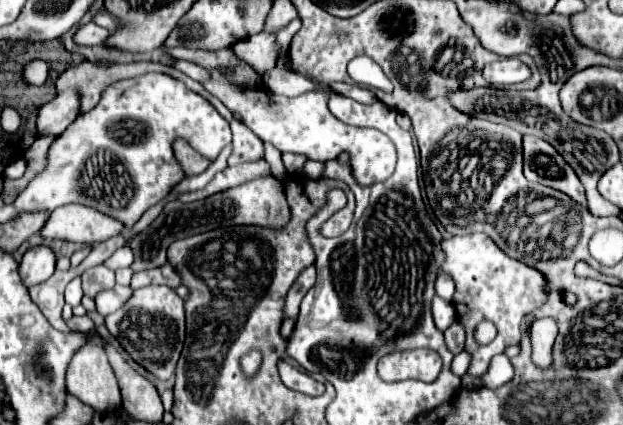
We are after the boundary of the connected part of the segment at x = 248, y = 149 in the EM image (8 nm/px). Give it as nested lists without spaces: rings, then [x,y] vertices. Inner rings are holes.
[[[174,77],[178,81],[182,81],[188,89],[192,89],[194,93],[202,95],[204,99],[208,99],[210,103],[217,109],[217,111],[228,121],[232,127],[232,145],[234,151],[228,157],[228,165],[238,165],[238,163],[250,163],[250,161],[260,161],[264,159],[264,143],[240,121],[236,121],[232,113],[220,103],[214,95],[210,95],[198,81],[194,79],[186,79],[186,77]]]

